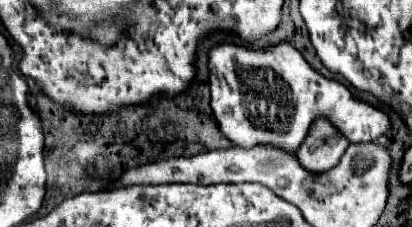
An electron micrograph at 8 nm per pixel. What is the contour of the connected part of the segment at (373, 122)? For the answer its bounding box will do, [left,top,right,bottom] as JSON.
[208,41,392,151]

